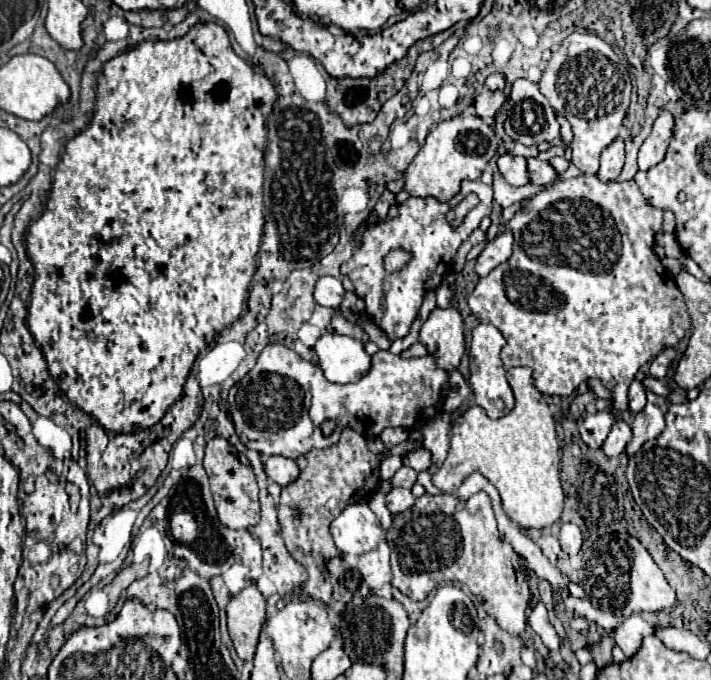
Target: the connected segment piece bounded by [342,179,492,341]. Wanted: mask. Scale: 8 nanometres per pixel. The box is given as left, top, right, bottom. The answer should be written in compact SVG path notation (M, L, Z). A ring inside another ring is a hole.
M480 179L462 181L462 189L458 197L454 197L454 201L440 203L432 197L410 197L406 203L398 205L398 215L392 221L380 223L374 229L364 231L362 247L356 247L352 259L346 265L342 265L342 275L350 277L356 295L362 297L366 303L368 315L374 317L374 323L386 333L390 341L402 339L410 333L410 327L418 317L424 295L436 289L446 279L458 247L480 225L480 221L486 215L490 215L490 211L492 187L484 185ZM468 193L476 193L480 197L480 203L464 217L464 223L458 229L452 229L446 223L444 215L448 209L456 207L458 201L462 201ZM394 249L404 249L406 253L410 253L410 261L400 271L388 275L388 271L384 269L384 257Z

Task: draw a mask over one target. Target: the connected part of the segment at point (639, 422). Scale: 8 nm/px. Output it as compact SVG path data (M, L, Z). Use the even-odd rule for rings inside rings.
M646 391L646 395L648 395L646 407L634 417L634 423L632 423L634 437L626 447L628 455L634 455L646 441L658 437L664 429L664 415L668 411L668 401L652 391Z

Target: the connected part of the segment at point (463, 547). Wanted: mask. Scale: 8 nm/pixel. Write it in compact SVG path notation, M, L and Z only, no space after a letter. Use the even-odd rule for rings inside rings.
M480 491L472 495L470 499L466 499L462 509L458 507L458 503L460 499L456 495L424 493L422 497L416 499L414 509L394 515L392 531L390 529L386 531L386 541L392 549L392 575L394 575L392 585L400 589L404 595L408 595L410 599L424 601L428 593L436 587L436 583L460 581L470 587L470 591L476 595L484 611L490 617L494 617L502 629L506 629L512 635L520 635L526 629L526 607L530 603L530 589L528 589L522 559L512 549L512 545L500 537L500 531L496 527L496 515L488 493Z

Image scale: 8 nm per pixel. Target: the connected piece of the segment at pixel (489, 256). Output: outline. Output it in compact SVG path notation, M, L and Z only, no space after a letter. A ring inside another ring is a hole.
M504 231L500 233L496 239L492 239L486 249L480 253L480 257L476 259L476 267L474 271L484 277L488 275L494 267L498 267L500 263L508 261L508 257L512 255L512 243L514 243L514 237L510 231Z

